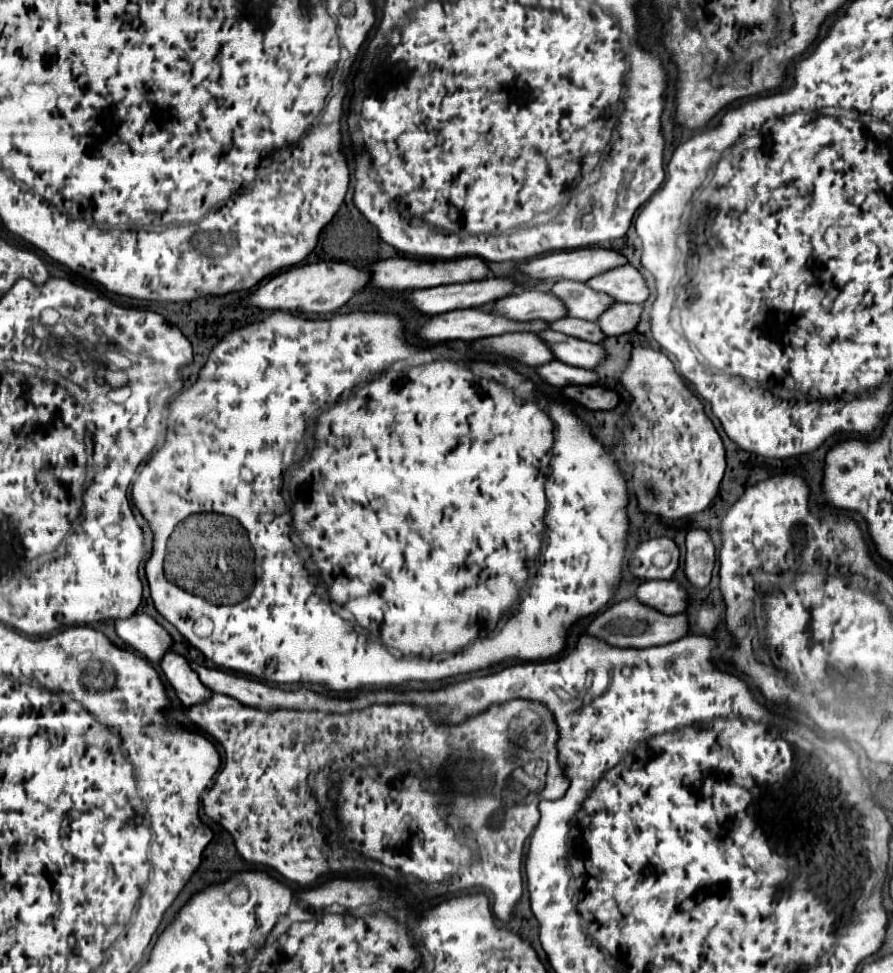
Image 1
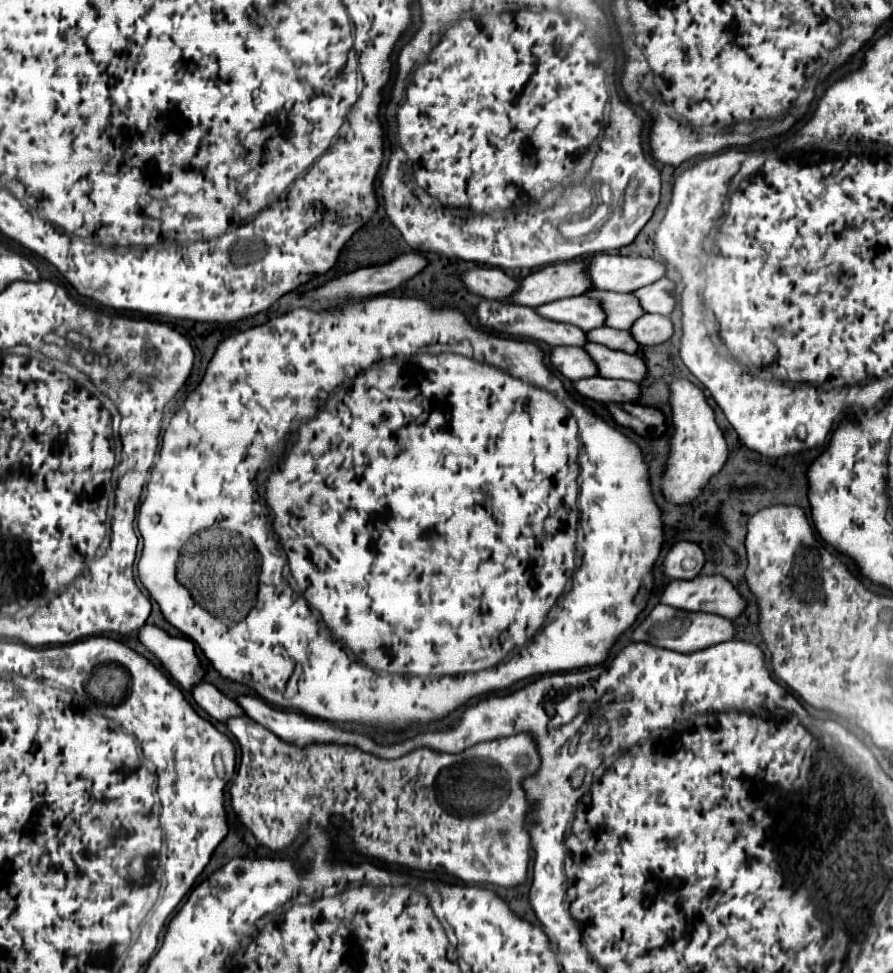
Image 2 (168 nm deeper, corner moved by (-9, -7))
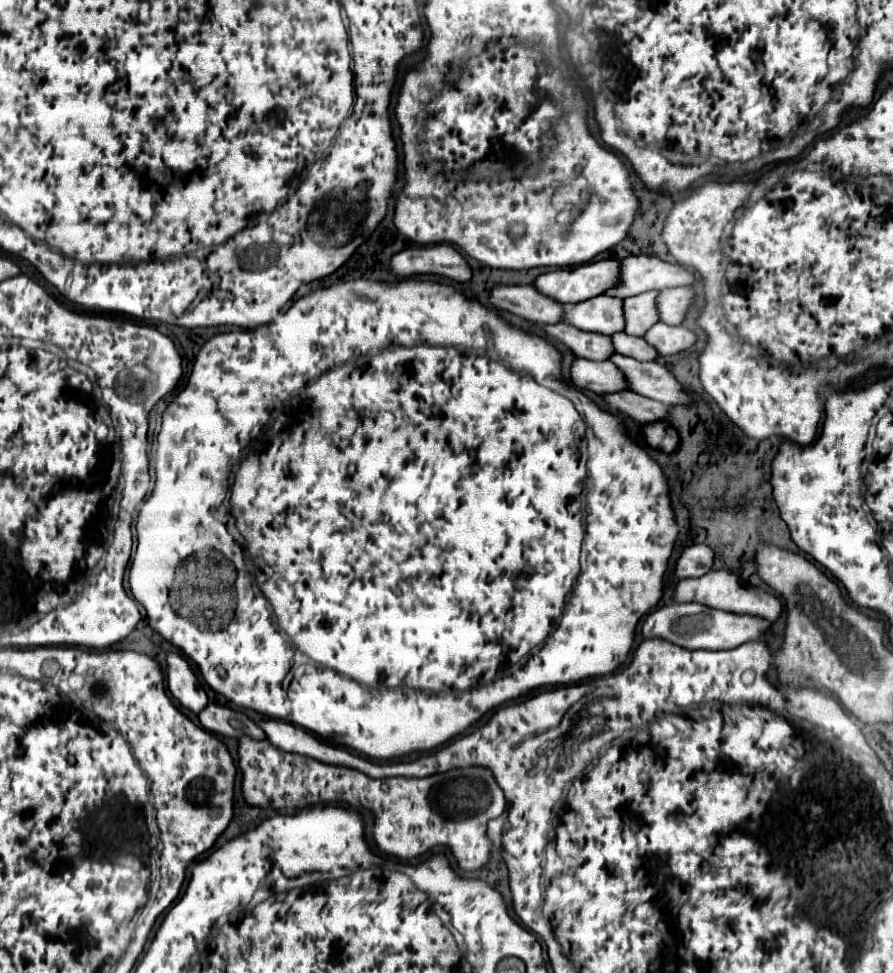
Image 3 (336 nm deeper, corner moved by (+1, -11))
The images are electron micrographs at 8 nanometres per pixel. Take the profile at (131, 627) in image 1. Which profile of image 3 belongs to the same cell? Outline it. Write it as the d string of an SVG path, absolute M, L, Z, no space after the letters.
M168 654L168 688L180 706L194 714L200 714L200 710L208 706L208 696L200 688L198 678L190 670L188 662L178 654Z

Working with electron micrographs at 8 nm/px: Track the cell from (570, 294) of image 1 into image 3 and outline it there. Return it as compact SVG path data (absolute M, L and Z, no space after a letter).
M644 292L624 300L626 334L644 336L656 322L660 322L660 314L656 310L656 294L658 292Z

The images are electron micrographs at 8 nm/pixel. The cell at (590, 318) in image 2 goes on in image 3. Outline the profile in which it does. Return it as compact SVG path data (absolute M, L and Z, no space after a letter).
M606 294L590 298L586 302L568 304L564 322L600 334L616 334L624 330L624 310L622 298L610 298Z

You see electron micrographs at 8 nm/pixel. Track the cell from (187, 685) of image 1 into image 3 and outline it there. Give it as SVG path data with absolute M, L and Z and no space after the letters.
M208 704L200 712L198 718L200 718L200 724L208 732L214 732L220 736L228 736L228 738L248 736L248 738L256 738L256 740L266 738L264 730L254 720L250 720L244 712L234 712L234 710L224 708L224 706Z

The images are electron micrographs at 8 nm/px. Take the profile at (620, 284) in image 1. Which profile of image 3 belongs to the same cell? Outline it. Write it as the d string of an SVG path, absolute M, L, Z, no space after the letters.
M670 288L670 290L662 290L658 294L658 310L660 310L660 318L662 322L670 324L670 326L680 326L690 310L690 306L694 304L696 292L692 288Z

